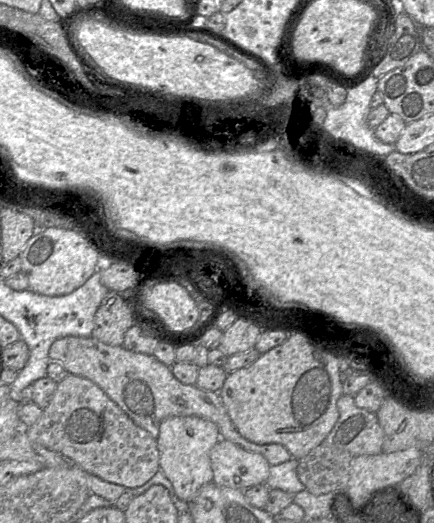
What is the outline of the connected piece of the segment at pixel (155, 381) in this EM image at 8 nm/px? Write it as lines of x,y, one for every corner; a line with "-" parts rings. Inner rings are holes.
66,336
55,340
49,349
50,361
60,364
69,373
86,378
115,402
128,417
154,439
160,423
174,416
197,416
213,422
221,439
230,441
246,451
261,454
271,466
289,461
291,454
280,444
256,444
243,438
233,425
219,392
206,391
185,385
172,374
170,366
153,355
136,353
123,346
110,346
93,337

